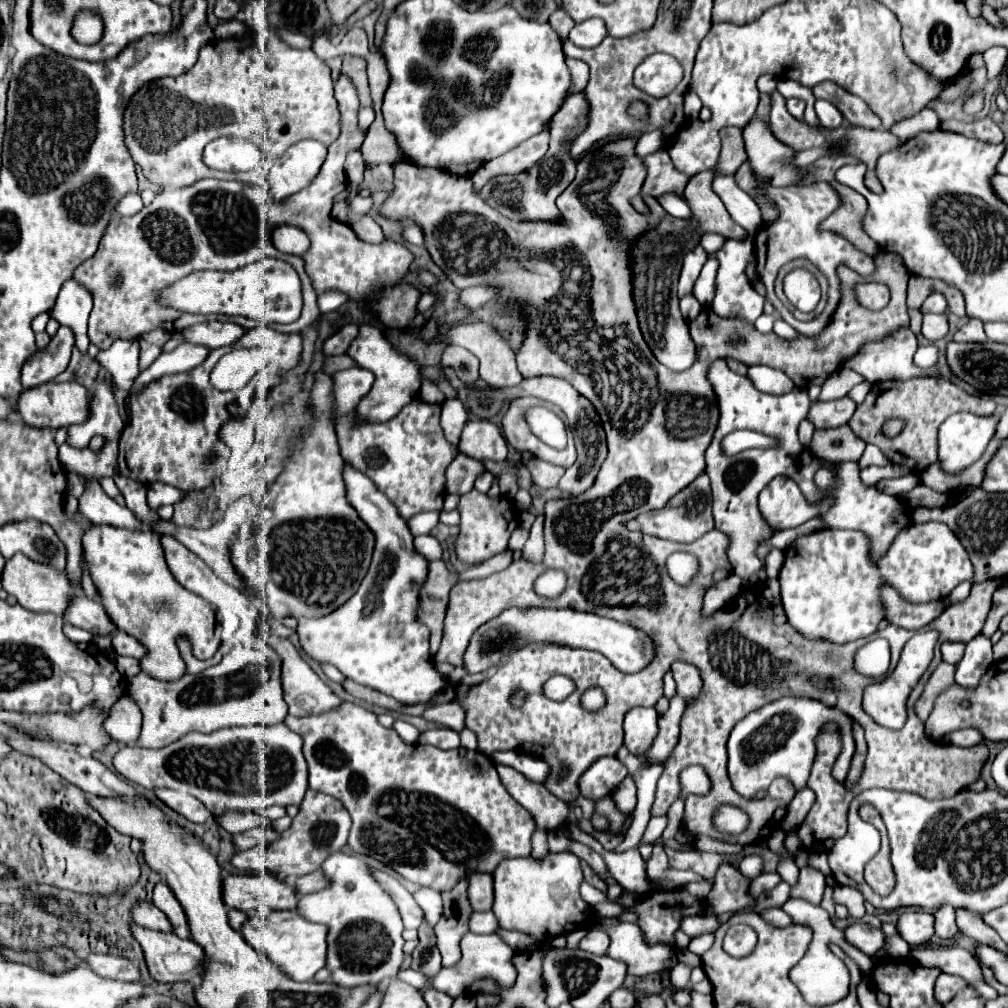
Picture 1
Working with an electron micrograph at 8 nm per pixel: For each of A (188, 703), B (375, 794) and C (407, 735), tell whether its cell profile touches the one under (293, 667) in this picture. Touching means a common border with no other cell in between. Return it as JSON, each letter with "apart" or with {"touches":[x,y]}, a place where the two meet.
{"A":{"touches":[281,678]},"B":{"touches":[316,714]},"C":"apart"}

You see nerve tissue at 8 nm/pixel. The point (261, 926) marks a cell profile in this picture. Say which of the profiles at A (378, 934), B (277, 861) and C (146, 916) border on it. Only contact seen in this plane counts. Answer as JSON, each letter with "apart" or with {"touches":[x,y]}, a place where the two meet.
{"A":{"touches":[324,926]},"B":"apart","C":"apart"}

